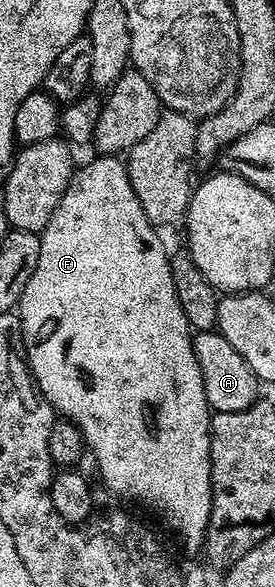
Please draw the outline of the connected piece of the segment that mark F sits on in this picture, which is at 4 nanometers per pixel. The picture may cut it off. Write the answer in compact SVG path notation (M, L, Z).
M112 155L94 157L91 163L80 166L73 172L70 183L59 204L56 205L51 219L40 232L40 261L24 285L22 300L18 302L16 314L22 324L22 349L26 352L26 362L34 375L38 393L47 399L51 407L61 418L76 424L86 442L89 454L94 454L94 463L98 466L98 475L106 482L110 491L123 495L126 499L135 499L146 507L151 507L180 538L186 539L190 547L203 546L208 521L212 493L210 492L210 416L208 401L204 397L204 377L196 361L192 328L172 285L170 255L164 244L158 240L159 232L148 221L140 201L130 184L126 164L121 158Z

